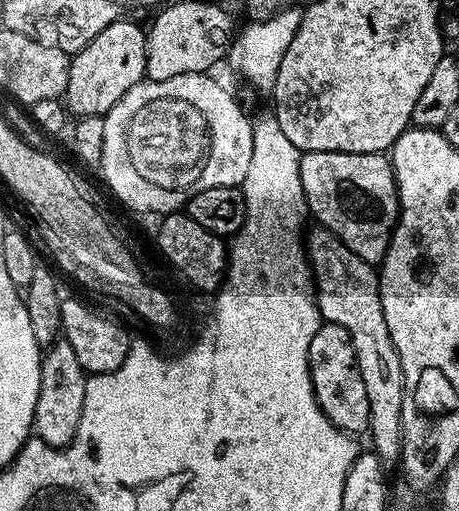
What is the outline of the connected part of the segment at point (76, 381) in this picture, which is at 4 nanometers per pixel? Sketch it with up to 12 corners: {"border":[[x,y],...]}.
{"border":[[65,338],[42,356],[34,434],[73,441],[88,376]]}

